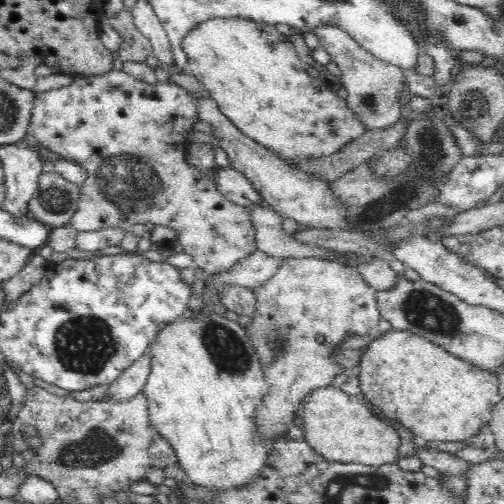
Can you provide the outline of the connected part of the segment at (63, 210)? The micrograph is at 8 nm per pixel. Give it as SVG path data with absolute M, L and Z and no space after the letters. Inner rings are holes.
M55 170L44 171L27 209L50 229L67 226L77 209L81 188L82 185L66 180Z

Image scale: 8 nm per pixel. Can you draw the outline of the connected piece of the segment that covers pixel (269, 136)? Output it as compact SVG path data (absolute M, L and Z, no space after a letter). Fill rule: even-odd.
M240 17L214 18L191 28L182 48L189 60L190 72L205 86L222 114L248 138L274 151L285 161L332 156L367 130L362 120L348 107L346 98L338 96L329 89L324 78L298 62L294 44L290 38L280 34L275 25Z

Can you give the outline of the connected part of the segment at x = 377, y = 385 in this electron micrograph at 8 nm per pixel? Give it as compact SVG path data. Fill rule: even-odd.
M389 330L373 340L361 355L358 369L362 398L380 408L387 418L400 422L414 436L422 437L424 442L462 442L477 435L484 424L489 424L494 405L502 398L495 374L474 367L450 354L443 346L410 331Z

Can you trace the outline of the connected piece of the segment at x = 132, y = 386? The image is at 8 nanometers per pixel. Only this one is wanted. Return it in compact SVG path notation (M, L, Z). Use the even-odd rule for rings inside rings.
M150 350L145 352L108 389L108 399L125 401L143 392L151 372Z

